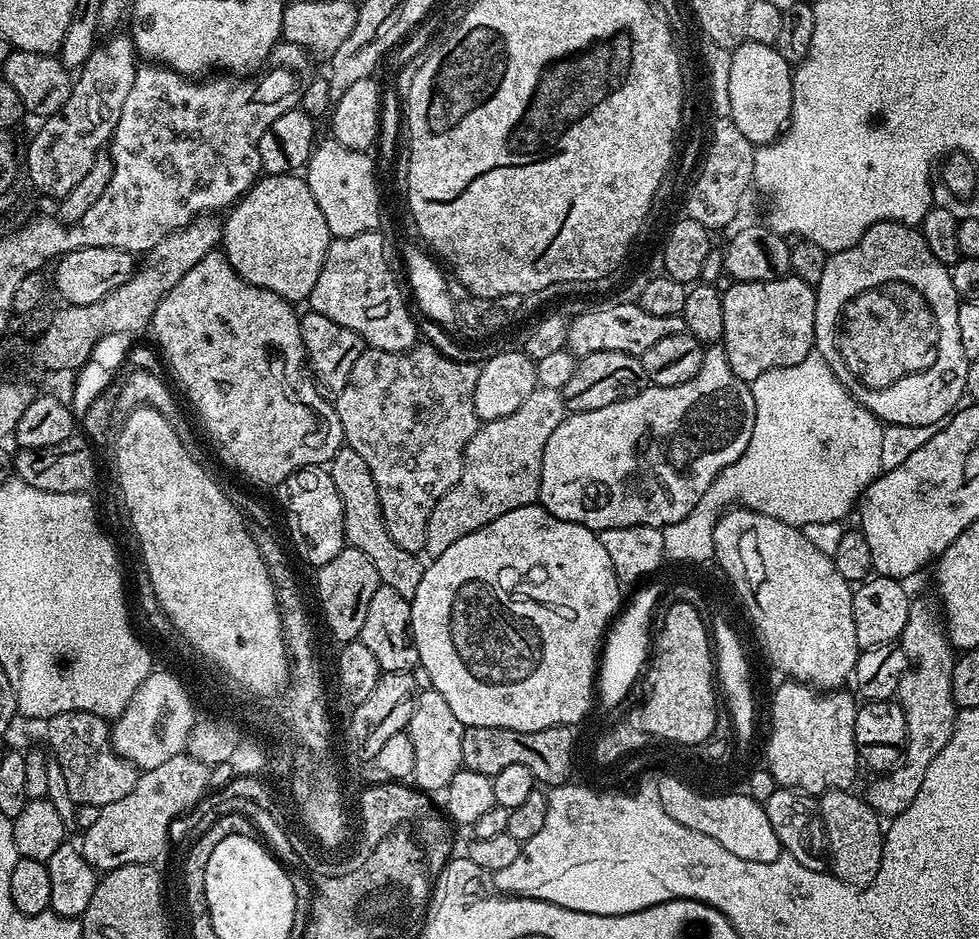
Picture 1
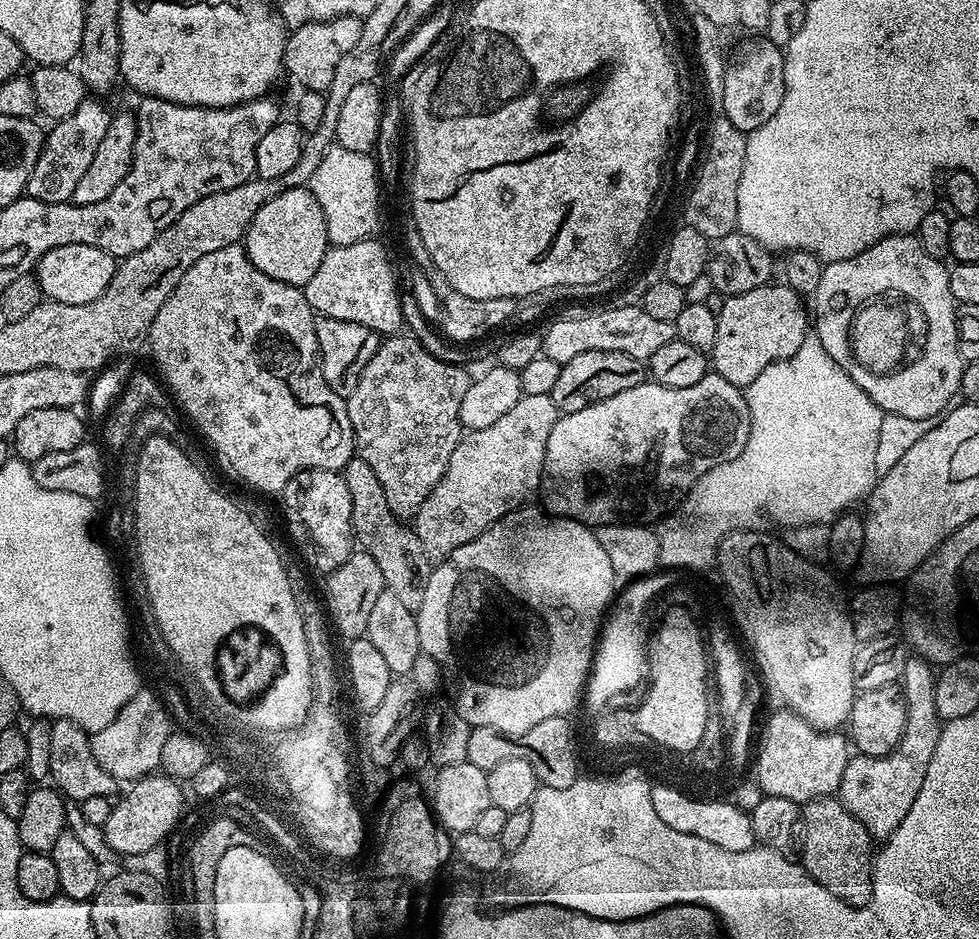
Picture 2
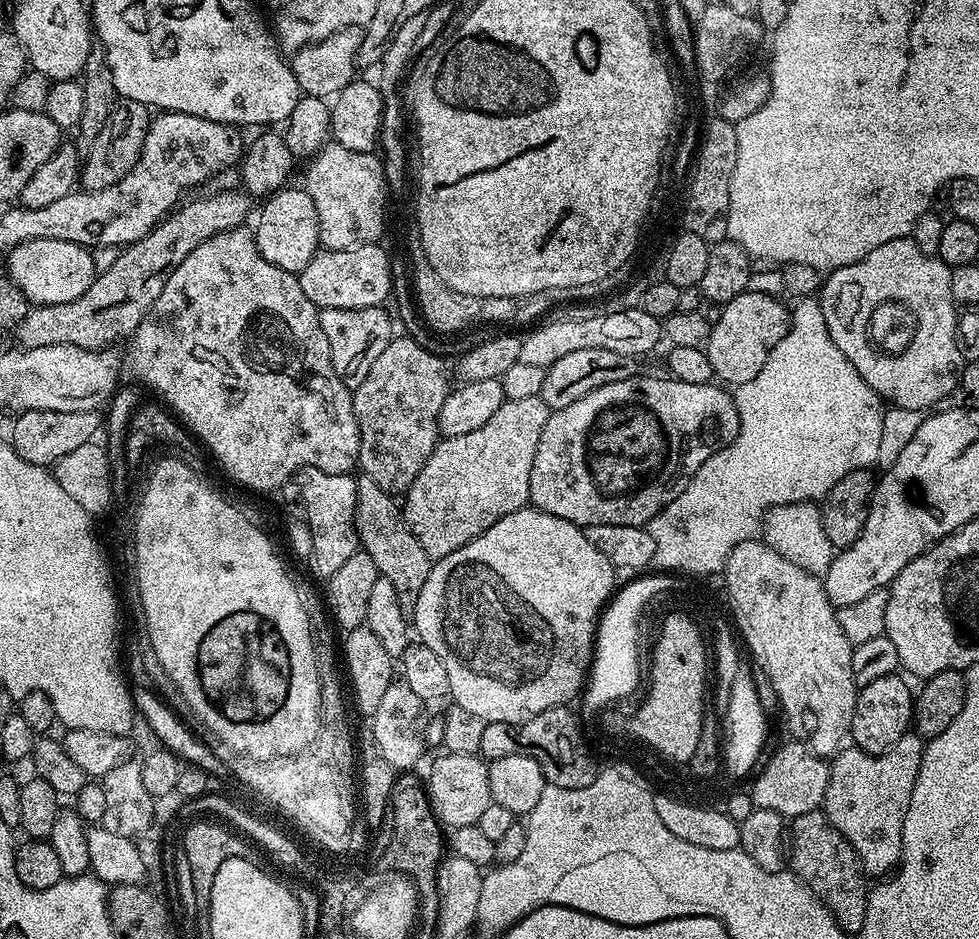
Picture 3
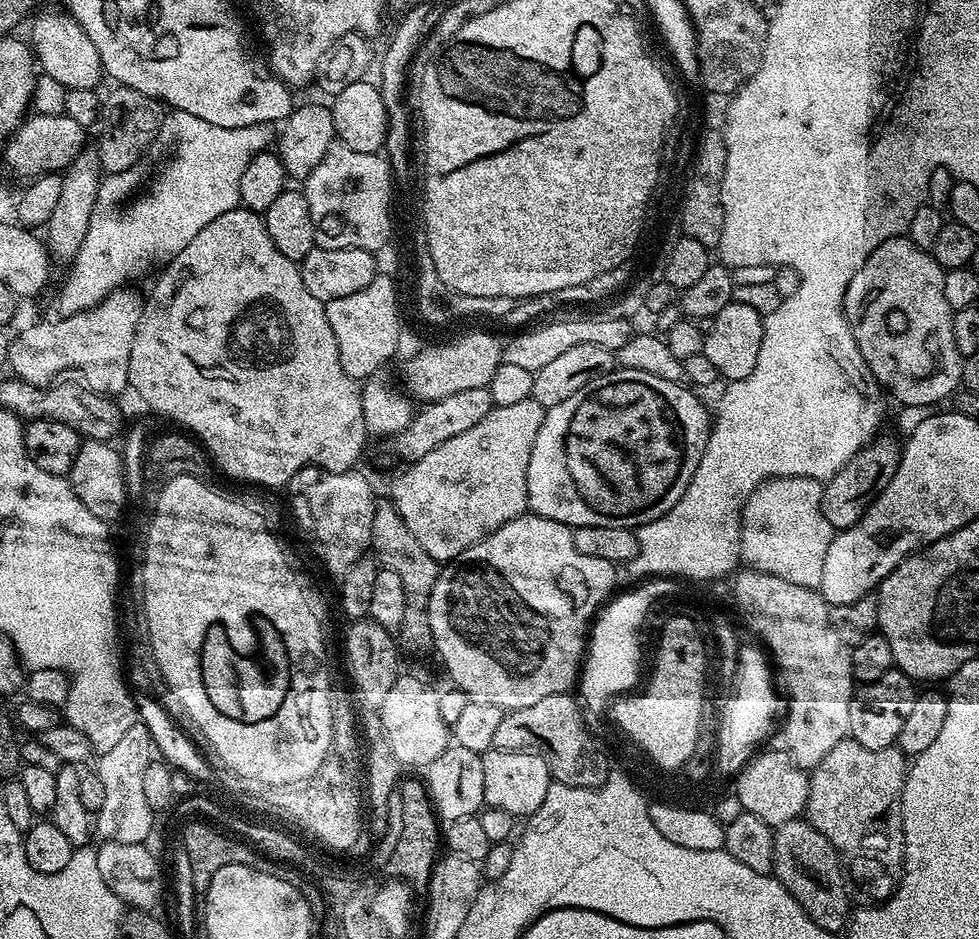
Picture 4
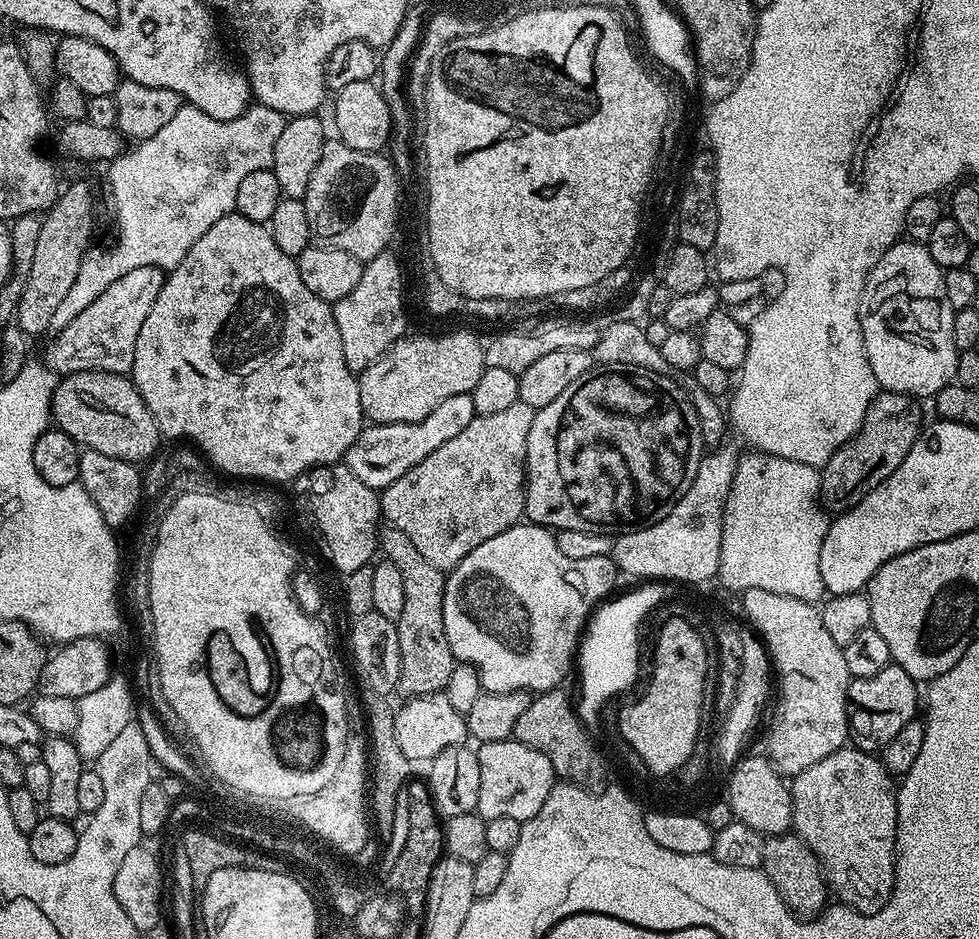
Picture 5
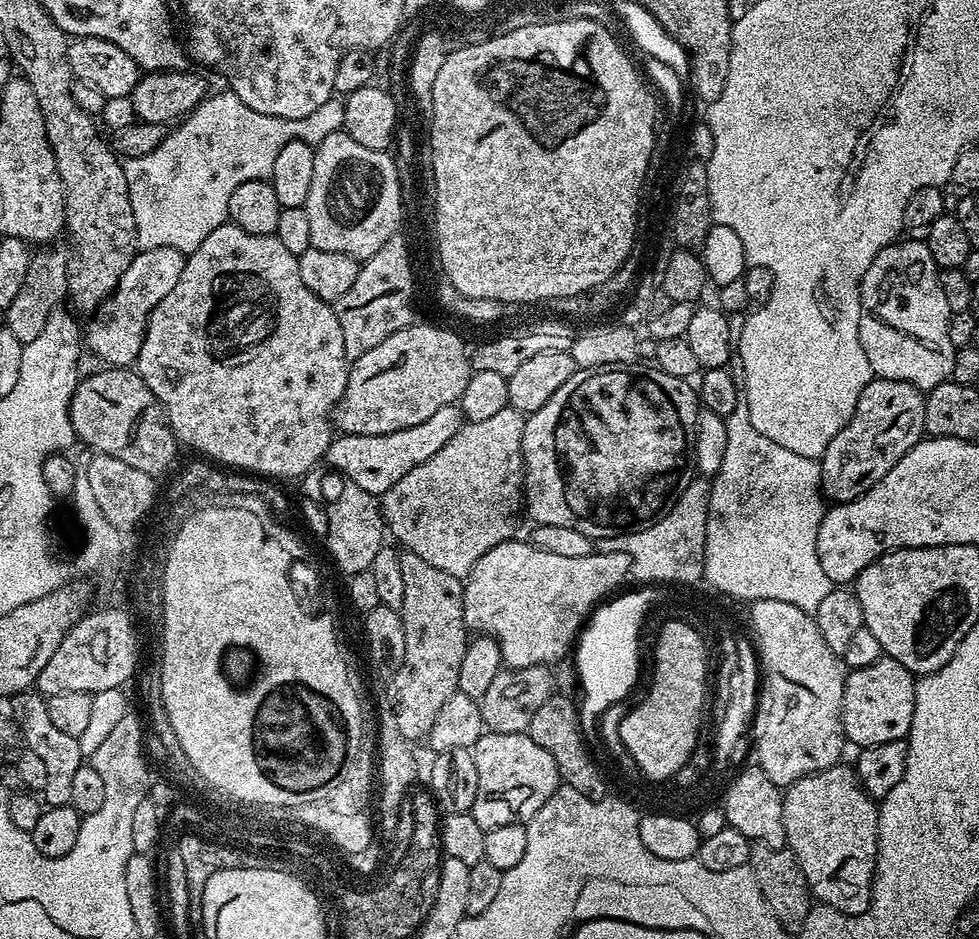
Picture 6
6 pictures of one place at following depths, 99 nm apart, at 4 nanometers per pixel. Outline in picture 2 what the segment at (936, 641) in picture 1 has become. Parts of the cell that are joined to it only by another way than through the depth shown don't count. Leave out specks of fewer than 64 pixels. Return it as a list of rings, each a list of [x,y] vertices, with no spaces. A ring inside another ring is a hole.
[[[910,658],[904,667],[902,684],[905,689],[912,688],[908,700],[908,724],[904,728],[898,746],[885,756],[853,755],[848,761],[846,770],[842,770],[842,782],[838,799],[862,826],[872,835],[873,841],[883,842],[898,830],[902,818],[914,806],[918,790],[926,779],[926,769],[930,767],[930,758],[934,758],[934,746],[938,738],[942,721],[934,706],[934,686],[936,677],[933,665],[919,658]]]

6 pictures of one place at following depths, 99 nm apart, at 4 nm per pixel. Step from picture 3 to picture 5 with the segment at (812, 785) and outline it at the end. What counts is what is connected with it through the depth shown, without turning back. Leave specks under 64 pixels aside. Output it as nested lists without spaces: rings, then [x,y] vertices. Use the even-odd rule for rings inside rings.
[[[748,754],[736,762],[726,787],[730,810],[734,810],[736,818],[750,826],[750,830],[758,830],[766,838],[782,836],[792,827],[792,790],[771,760],[760,756]]]

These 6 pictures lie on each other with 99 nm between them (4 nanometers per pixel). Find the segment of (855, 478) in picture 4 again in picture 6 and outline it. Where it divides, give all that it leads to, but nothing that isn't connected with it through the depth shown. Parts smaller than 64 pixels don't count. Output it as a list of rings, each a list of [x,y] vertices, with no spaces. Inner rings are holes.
[[[874,378],[862,390],[854,414],[826,446],[820,457],[820,491],[829,501],[843,502],[853,500],[870,486],[885,476],[906,455],[911,448],[920,443],[924,431],[925,393],[910,382],[882,380]]]

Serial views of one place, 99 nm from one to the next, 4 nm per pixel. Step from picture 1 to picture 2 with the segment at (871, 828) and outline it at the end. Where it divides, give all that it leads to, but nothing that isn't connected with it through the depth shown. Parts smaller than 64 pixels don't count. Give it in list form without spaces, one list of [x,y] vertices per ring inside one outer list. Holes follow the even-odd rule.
[[[823,796],[821,800],[812,800],[802,808],[802,844],[804,840],[804,857],[802,863],[819,884],[826,886],[830,894],[834,894],[842,902],[846,902],[849,909],[859,910],[872,901],[872,870],[874,867],[874,841],[872,835],[842,806],[839,799]]]

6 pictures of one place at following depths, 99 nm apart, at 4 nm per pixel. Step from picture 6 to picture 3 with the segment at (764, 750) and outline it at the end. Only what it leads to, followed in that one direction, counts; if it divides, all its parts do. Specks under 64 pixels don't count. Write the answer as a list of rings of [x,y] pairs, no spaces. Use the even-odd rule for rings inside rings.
[[[744,544],[744,548],[736,548],[736,556],[732,556],[728,584],[740,628],[744,628],[744,637],[752,644],[754,655],[760,656],[763,675],[772,679],[772,688],[780,699],[788,728],[796,735],[793,737],[817,756],[831,757],[849,735],[858,685],[852,677],[854,645],[842,634],[823,579],[802,570],[802,566],[794,566],[794,562],[782,558],[774,549],[768,552],[768,548],[760,548],[760,544]]]

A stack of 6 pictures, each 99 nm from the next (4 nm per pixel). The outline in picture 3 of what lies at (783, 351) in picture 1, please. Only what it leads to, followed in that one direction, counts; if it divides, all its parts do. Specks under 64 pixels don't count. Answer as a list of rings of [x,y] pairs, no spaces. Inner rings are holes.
[[[749,290],[738,294],[728,304],[719,309],[720,317],[712,320],[710,342],[706,349],[710,358],[713,377],[728,386],[739,386],[750,382],[754,374],[766,366],[770,350],[782,342],[790,323],[789,305],[775,300],[768,292]]]

